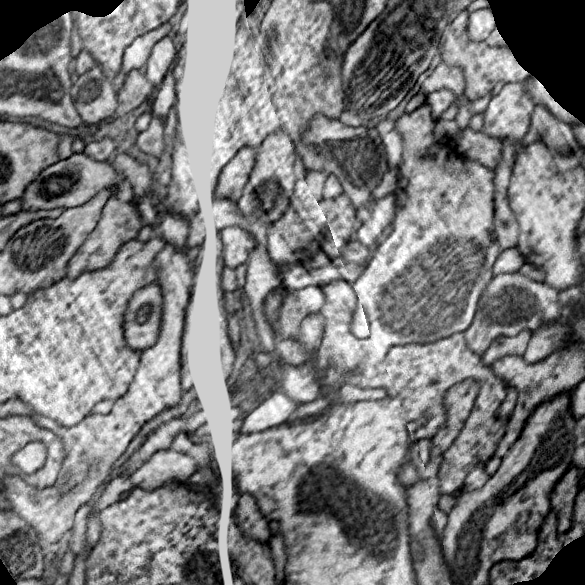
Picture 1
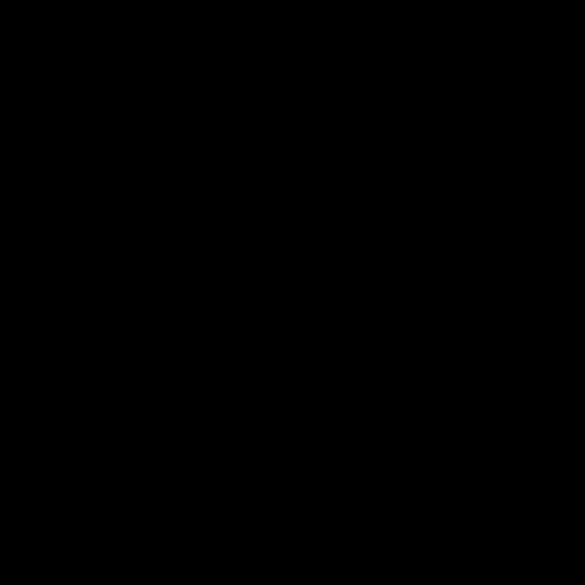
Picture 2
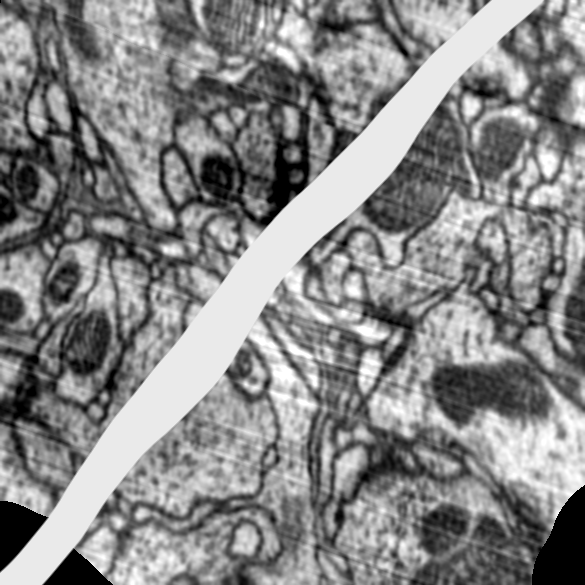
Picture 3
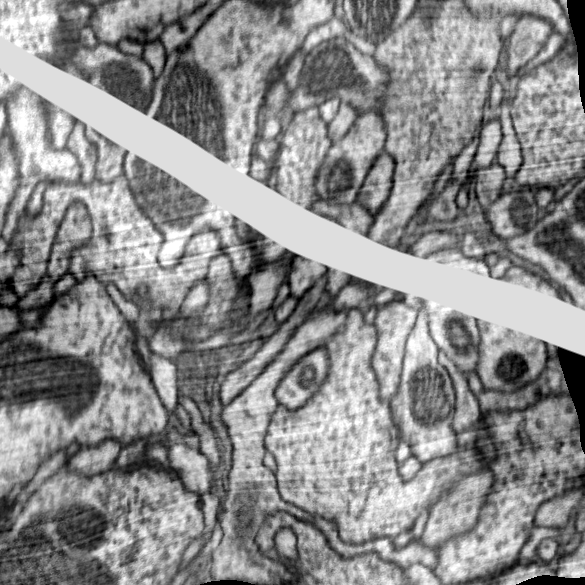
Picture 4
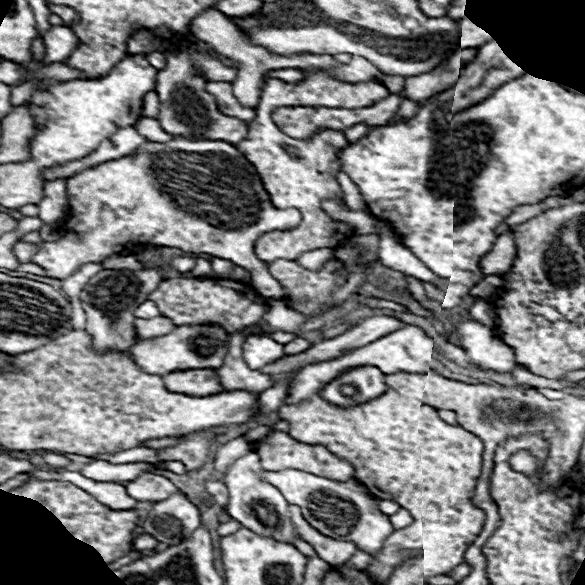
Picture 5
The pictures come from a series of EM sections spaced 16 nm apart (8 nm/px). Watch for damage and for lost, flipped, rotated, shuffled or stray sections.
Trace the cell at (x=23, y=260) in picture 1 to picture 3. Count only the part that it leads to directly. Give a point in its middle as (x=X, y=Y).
(x=91, y=350)

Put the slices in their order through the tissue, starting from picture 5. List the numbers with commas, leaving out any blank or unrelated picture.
5, 4, 1, 3

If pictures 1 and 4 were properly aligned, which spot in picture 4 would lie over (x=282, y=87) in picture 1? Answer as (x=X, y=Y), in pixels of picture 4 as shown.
(x=436, y=87)

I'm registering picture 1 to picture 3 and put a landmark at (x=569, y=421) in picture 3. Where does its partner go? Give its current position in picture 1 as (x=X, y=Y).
(x=395, y=579)

